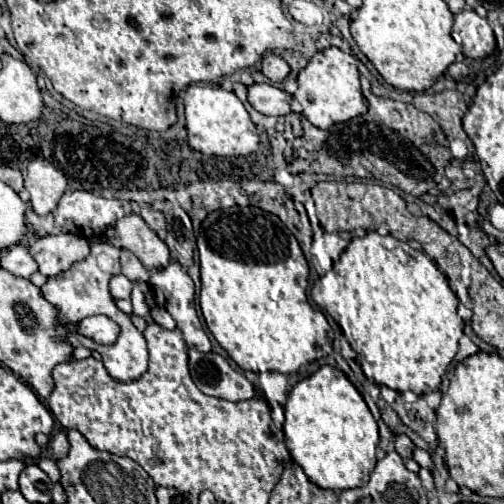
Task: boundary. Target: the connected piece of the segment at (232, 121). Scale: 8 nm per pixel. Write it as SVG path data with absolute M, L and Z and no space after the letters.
M192 84L184 98L186 130L190 148L208 156L248 156L258 150L258 130L250 120L244 104L234 92L226 92L220 86Z

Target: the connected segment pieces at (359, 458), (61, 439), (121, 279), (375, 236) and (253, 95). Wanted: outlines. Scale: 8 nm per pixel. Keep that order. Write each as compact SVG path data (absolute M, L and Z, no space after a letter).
M322 366L312 376L298 382L290 394L288 402L284 404L284 440L288 446L290 456L296 464L302 466L306 476L324 490L348 490L348 488L362 488L370 480L370 472L376 466L376 446L379 444L379 428L370 414L360 392L354 384L334 366Z
M58 430L54 436L52 436L52 442L50 442L50 450L52 450L52 458L56 460L58 456L66 456L68 452L68 440L66 440L66 434L64 430Z
M118 274L110 280L110 292L112 296L118 300L118 298L130 298L130 292L132 292L132 282L124 276L124 274Z
M368 232L364 238L350 240L348 248L334 264L334 270L322 276L312 286L310 294L318 308L328 312L340 324L368 379L396 392L412 390L414 394L428 394L440 388L440 380L458 352L464 320L456 312L458 298L446 276L428 256L424 256L424 252L414 250L408 242L402 242L390 234L380 236L378 232Z
M252 84L248 88L248 102L266 116L284 116L290 110L290 96L272 84Z

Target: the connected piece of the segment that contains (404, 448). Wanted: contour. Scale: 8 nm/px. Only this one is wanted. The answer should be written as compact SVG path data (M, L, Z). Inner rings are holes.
M398 434L398 436L394 438L394 450L396 450L396 452L402 456L402 458L412 458L414 444L412 444L412 440L410 440L408 436Z

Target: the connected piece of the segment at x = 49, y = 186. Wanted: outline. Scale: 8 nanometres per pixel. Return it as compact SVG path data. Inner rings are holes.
M36 158L28 164L28 174L26 174L24 186L30 192L32 210L36 214L44 216L44 214L50 214L58 206L58 202L67 188L67 178L48 160Z

